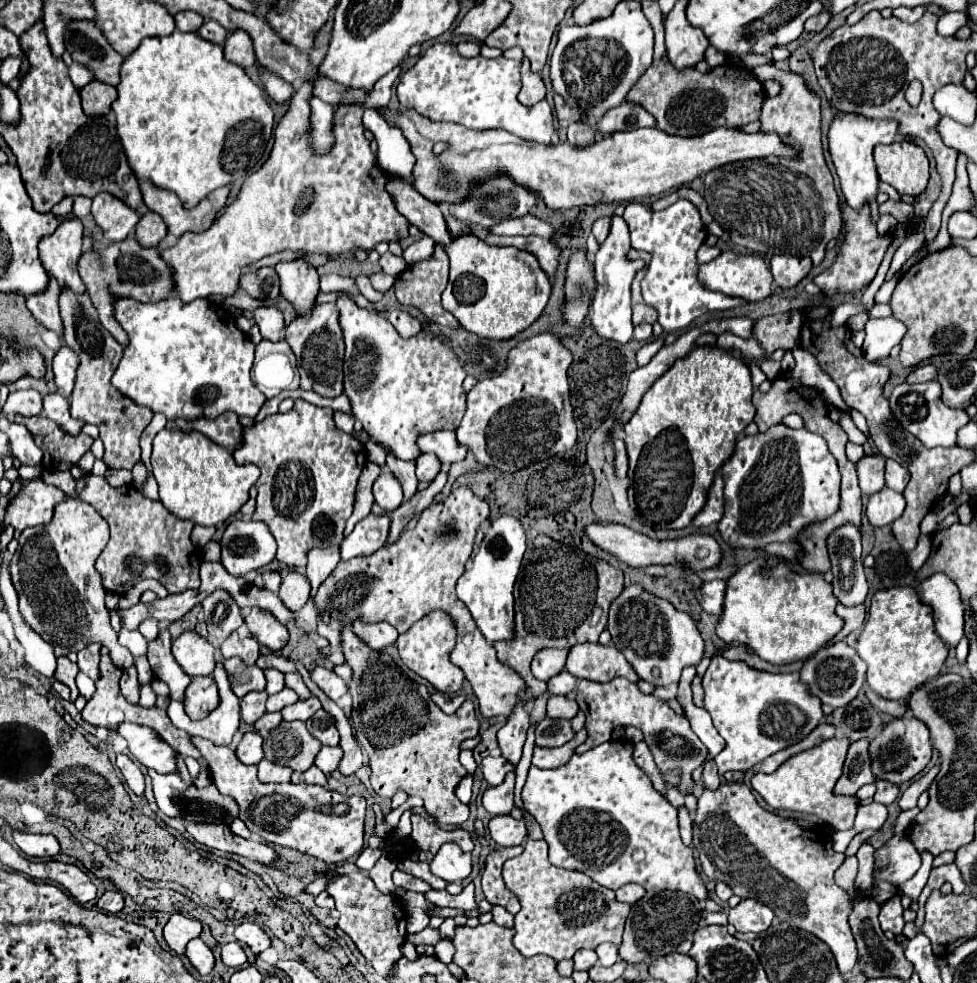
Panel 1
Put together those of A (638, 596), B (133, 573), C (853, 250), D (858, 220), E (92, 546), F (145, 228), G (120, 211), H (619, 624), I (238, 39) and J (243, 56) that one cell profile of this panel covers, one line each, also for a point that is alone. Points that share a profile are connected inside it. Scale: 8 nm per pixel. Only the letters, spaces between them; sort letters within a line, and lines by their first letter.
A H
B
C D
E
F
G
I J

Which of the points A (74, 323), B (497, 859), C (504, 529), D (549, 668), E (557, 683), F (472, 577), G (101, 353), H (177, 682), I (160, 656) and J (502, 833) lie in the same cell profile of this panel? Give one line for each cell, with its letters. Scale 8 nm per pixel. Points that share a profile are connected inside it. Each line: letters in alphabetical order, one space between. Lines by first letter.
A G
B
C F
D
E
H I
J

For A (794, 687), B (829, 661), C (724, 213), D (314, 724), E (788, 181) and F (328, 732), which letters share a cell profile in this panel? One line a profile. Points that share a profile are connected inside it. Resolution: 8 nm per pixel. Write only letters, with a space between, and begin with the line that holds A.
A
B
C E
D F

